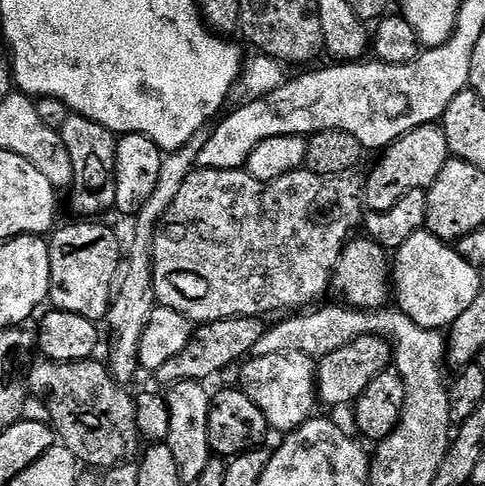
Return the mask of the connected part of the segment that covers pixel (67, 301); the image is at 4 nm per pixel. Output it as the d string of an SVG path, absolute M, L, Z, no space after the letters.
M103 221L79 222L83 223L60 226L50 236L48 251L54 278L49 281L49 303L56 311L68 311L86 319L103 321L111 310L113 288L121 271L119 239L105 224L99 223Z

